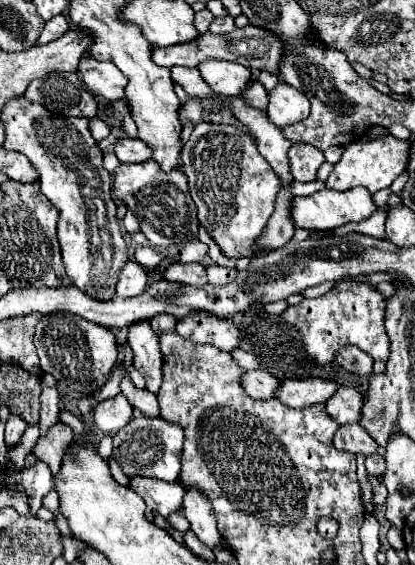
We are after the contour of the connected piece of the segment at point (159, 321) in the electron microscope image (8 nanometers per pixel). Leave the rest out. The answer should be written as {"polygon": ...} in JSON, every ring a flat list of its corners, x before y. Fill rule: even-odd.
{"polygon":[[159,314,155,318,151,318,151,328,155,330,155,334,161,334,165,330,175,330,177,320,171,318,171,314]]}

